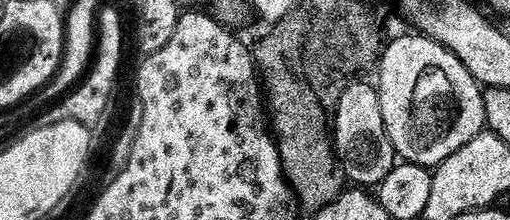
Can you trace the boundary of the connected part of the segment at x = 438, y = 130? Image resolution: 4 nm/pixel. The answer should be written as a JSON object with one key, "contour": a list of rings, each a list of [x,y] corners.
{"contour":[[[421,40],[415,46],[405,46],[402,42],[394,42],[390,46],[390,50],[383,49],[382,54],[382,75],[376,81],[376,89],[378,91],[378,99],[380,100],[380,108],[384,116],[384,124],[386,125],[386,134],[390,138],[390,143],[394,146],[395,155],[403,163],[411,166],[424,166],[427,168],[437,168],[441,162],[448,160],[460,149],[460,147],[470,142],[478,134],[483,133],[484,119],[486,116],[486,100],[484,90],[480,83],[468,72],[468,68],[464,68],[464,64],[460,64],[460,60],[450,50],[446,49],[440,43],[433,40]]]}

